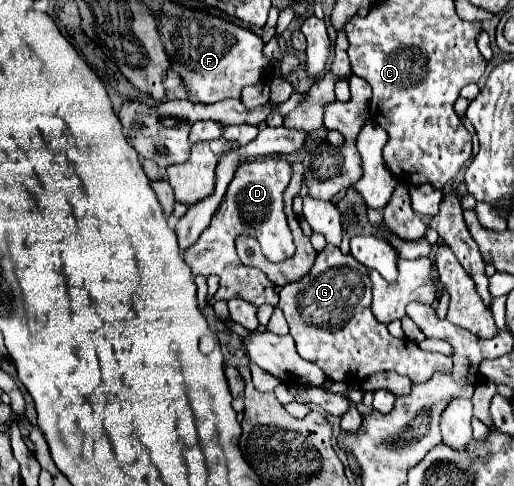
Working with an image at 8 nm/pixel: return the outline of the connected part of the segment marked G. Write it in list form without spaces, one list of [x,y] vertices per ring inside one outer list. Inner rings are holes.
[[[327,244],[317,254],[313,268],[299,282],[283,288],[279,306],[289,322],[299,356],[317,364],[329,380],[359,386],[375,372],[395,370],[409,376],[411,382],[425,382],[433,372],[451,368],[449,356],[423,352],[415,342],[389,334],[387,326],[371,312],[369,270],[351,254],[341,254],[339,246]]]

